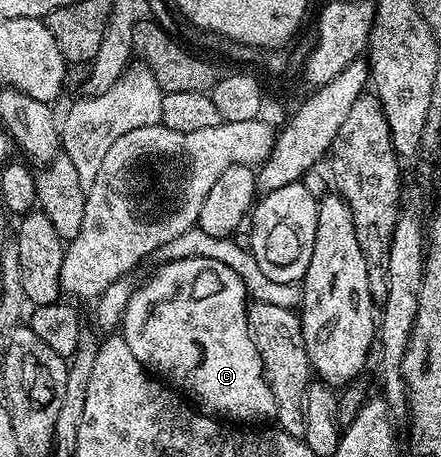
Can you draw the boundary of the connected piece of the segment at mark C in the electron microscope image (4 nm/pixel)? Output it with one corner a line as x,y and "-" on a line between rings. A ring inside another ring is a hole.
199,256
164,263
159,269
160,272
144,288
136,287
132,291
123,306
121,335
129,350
133,350
133,358
137,358
148,370
167,372
166,379
172,385
180,384
175,386
182,389
188,397
196,396
204,404
200,405
216,417
232,416
235,420
274,417
275,399
263,374
263,363
257,354
257,346
253,346
253,338
249,334
249,295
242,279
228,265
214,261
213,258
-
174,308
187,312
184,324
175,316
163,316

